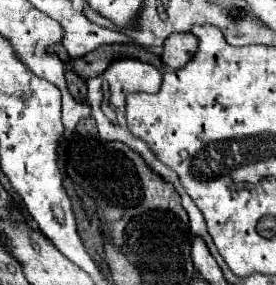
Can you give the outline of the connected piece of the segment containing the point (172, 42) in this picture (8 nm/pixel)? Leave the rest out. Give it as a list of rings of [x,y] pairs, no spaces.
[[[172,33],[164,41],[160,59],[168,69],[180,69],[192,59],[192,55],[196,53],[196,47],[198,47],[198,41],[194,39],[192,33]]]

